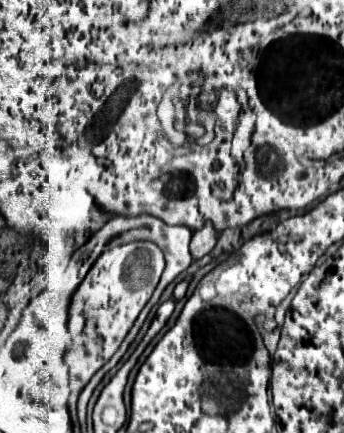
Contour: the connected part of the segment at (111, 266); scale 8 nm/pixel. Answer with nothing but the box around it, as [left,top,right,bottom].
[64,243,164,417]

